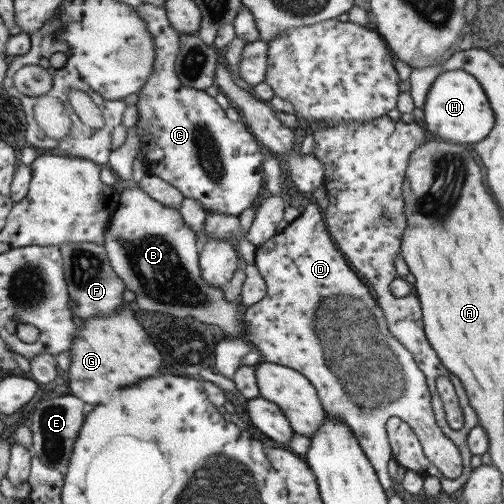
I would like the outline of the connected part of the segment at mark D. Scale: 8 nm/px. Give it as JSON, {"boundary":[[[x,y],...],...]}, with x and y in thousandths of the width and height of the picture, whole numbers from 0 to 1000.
{"boundary":[[[617,399],[603,417],[556,464],[508,496],[504,520],[532,577],[522,595],[492,609],[486,619],[490,677],[516,696],[528,716],[569,724],[611,748],[645,821],[685,839],[700,857],[764,976],[778,976],[782,962],[766,935],[768,915],[778,909],[770,869],[762,861],[762,839],[772,825],[788,825],[788,833],[810,841],[845,911],[883,948],[907,948],[917,935],[917,913],[909,889],[863,841],[839,740],[821,722],[812,698],[768,655],[760,617],[736,575],[712,560],[704,540],[696,540],[685,524],[685,512],[665,496],[625,401]]]}

